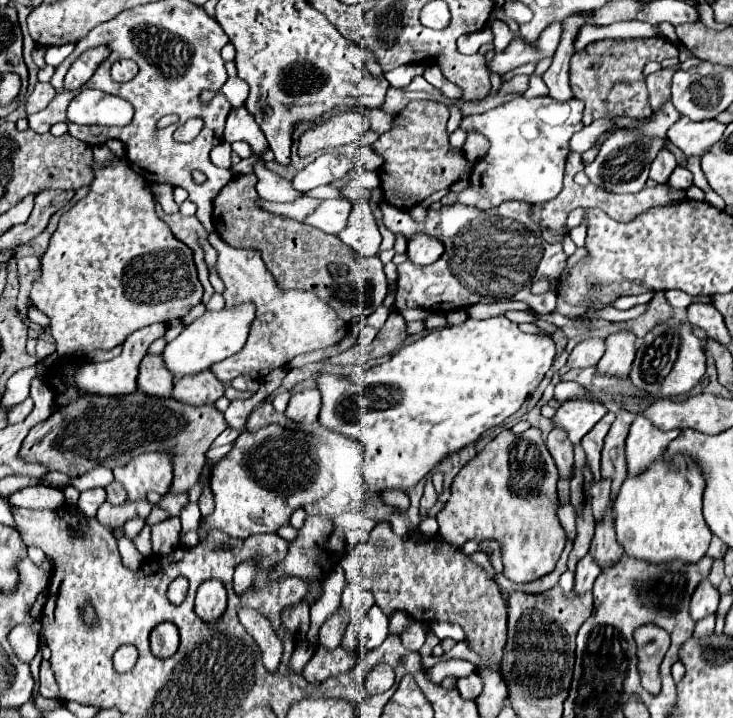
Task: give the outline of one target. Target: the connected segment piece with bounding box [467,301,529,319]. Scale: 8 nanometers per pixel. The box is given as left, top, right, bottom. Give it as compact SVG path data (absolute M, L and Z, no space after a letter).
M511 301L511 303L493 303L493 305L471 305L469 309L467 309L467 313L473 317L473 319L489 319L489 317L493 317L493 315L499 315L499 313L505 313L507 309L521 309L521 311L525 311L525 309L529 309L525 303L521 303L521 301Z

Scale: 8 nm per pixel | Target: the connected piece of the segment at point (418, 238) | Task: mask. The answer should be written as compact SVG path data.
M415 233L415 237L411 237L407 245L407 257L415 265L429 265L443 255L443 243L427 233Z

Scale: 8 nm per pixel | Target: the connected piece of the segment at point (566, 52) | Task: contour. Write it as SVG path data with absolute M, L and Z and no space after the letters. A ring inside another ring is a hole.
M569 17L563 21L563 33L561 33L561 41L559 47L555 51L553 63L551 67L543 73L543 81L549 87L549 95L555 101L569 101L573 99L571 87L569 87L569 59L575 53L575 37L579 33L579 29L585 25L583 17Z

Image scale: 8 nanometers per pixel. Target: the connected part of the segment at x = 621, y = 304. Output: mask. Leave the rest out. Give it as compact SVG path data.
M649 291L638 296L623 296L617 298L613 302L613 307L619 310L628 310L636 305L648 303L653 297L655 292Z

